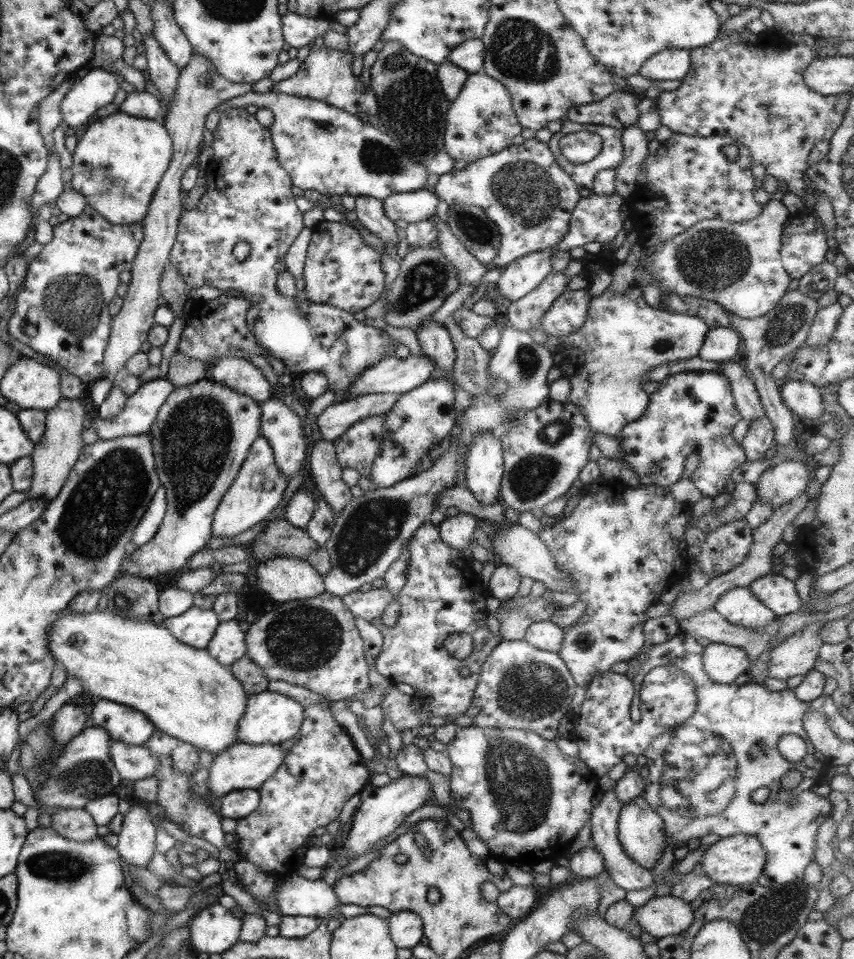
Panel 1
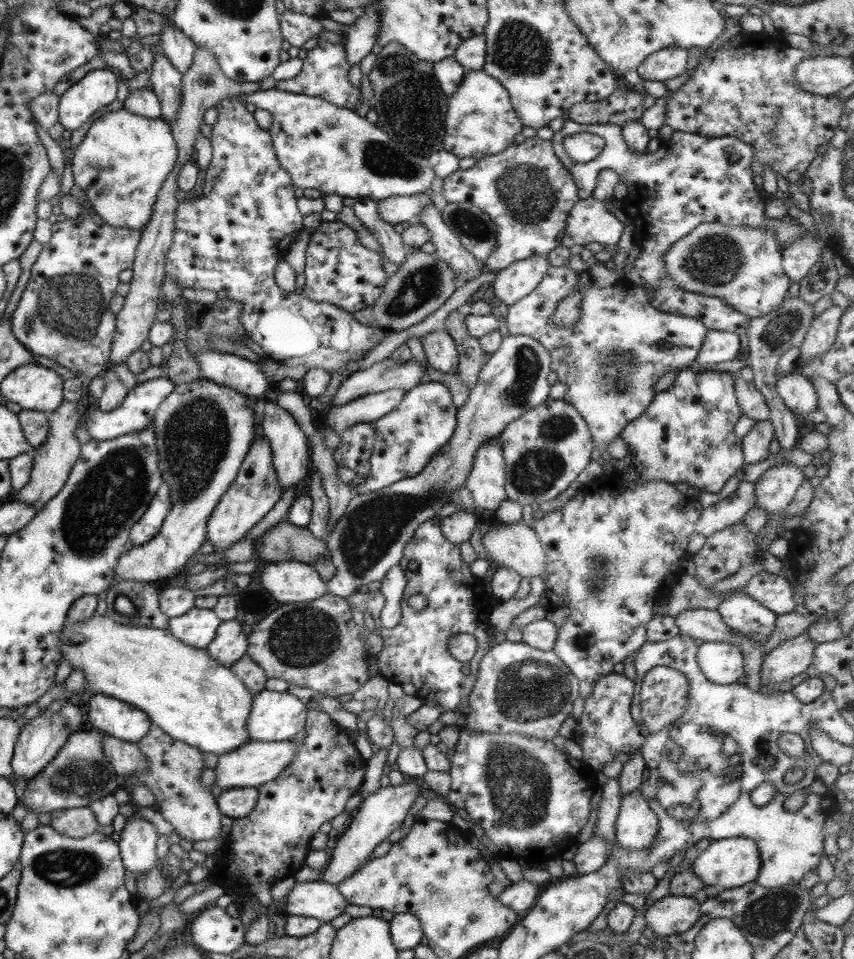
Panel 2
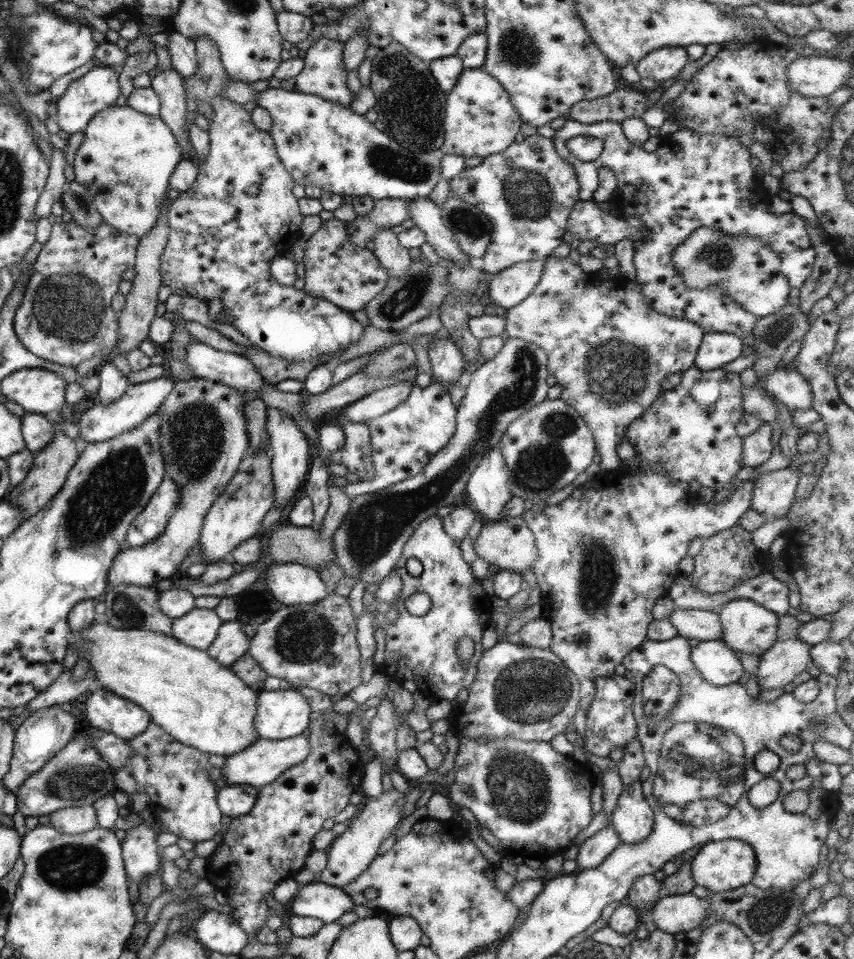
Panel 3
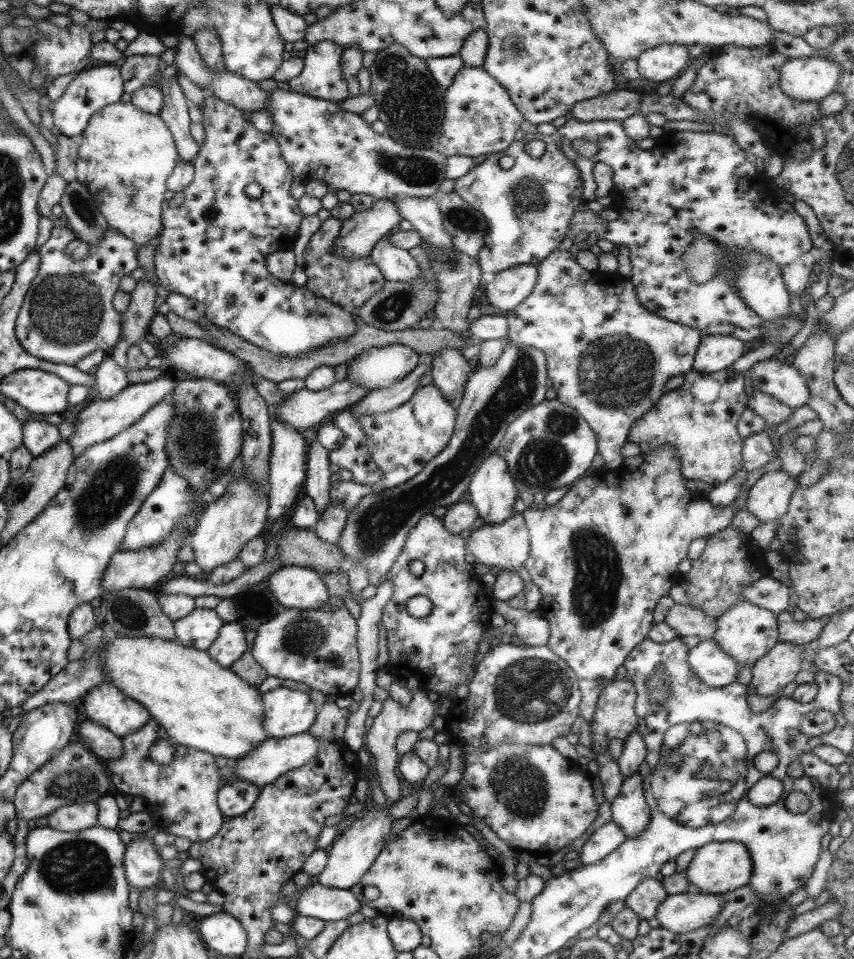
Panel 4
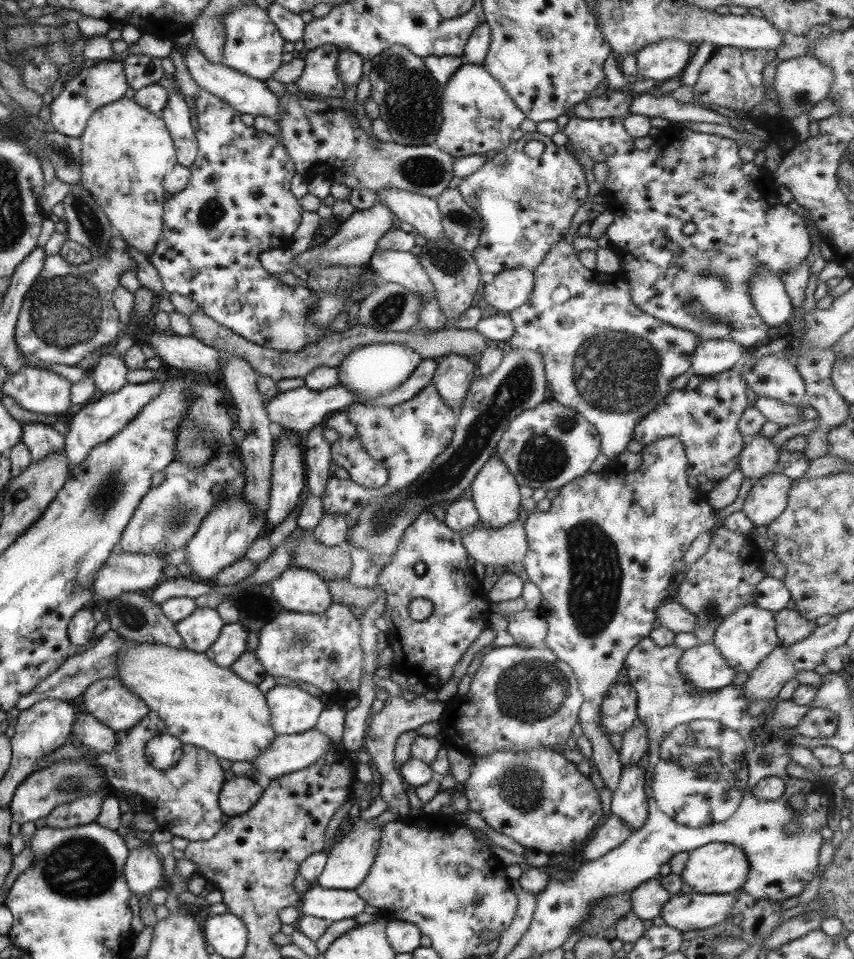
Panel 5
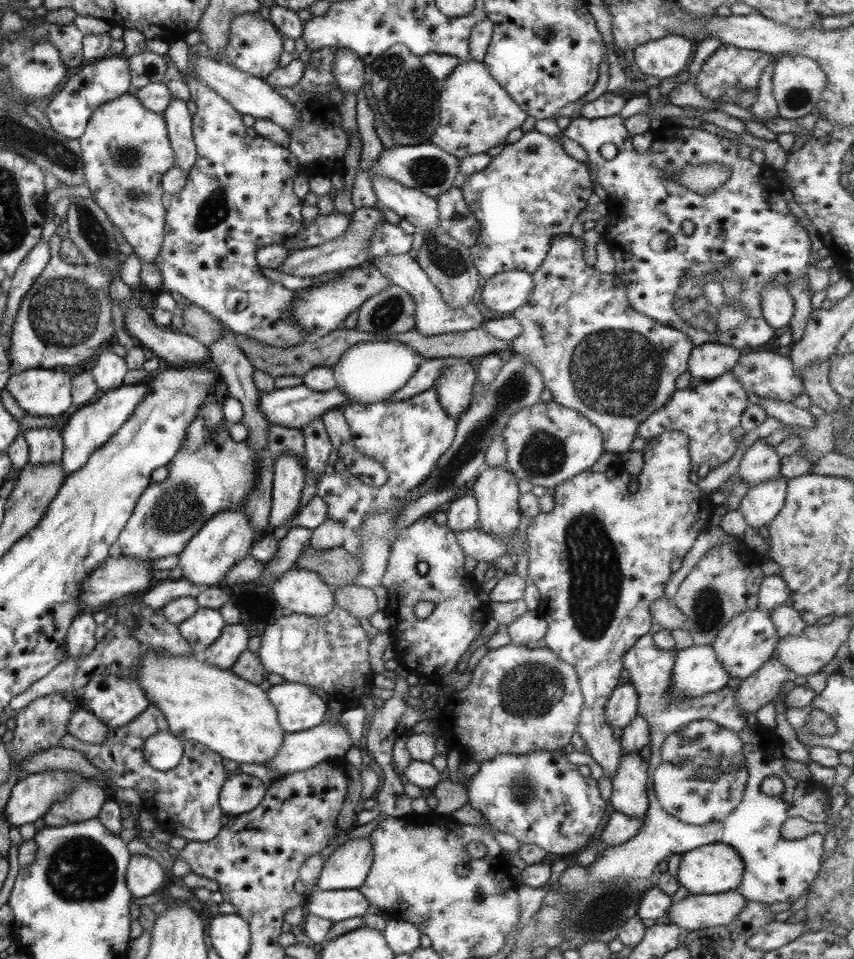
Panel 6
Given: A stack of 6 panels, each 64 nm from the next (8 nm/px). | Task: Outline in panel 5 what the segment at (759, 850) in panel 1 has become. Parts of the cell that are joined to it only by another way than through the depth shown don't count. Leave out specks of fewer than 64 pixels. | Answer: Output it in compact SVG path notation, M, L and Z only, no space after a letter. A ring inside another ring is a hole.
M709 843L689 852L681 871L681 880L695 893L720 895L736 892L747 879L749 866L741 848L733 844Z

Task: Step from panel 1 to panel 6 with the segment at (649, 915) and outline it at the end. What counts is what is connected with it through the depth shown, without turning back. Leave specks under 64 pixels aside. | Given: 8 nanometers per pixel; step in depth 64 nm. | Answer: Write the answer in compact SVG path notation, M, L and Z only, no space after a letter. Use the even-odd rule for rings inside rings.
M725 891L719 894L687 894L677 902L671 902L665 916L671 919L671 923L683 928L686 931L699 930L699 928L713 928L713 926L723 926L729 924L737 918L737 914L743 910L745 898L735 891Z

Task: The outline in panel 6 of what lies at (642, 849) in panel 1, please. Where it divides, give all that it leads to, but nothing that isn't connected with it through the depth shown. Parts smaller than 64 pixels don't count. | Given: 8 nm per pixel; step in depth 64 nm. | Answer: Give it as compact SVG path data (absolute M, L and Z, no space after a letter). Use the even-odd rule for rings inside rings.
M635 751L620 753L619 767L613 777L610 811L644 819L647 810L647 762Z

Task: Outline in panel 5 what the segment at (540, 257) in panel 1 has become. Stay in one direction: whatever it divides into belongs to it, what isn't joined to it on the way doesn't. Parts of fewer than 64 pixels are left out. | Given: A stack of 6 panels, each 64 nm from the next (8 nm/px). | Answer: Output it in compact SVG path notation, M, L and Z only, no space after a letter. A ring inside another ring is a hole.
M515 267L494 274L493 279L484 283L482 297L500 314L521 306L534 287L533 270Z

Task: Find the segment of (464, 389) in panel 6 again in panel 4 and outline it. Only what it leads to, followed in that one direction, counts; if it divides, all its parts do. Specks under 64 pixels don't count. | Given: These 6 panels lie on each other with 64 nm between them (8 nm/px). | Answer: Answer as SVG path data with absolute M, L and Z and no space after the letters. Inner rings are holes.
M443 348L431 354L429 366L433 386L449 401L462 392L463 384L474 370L455 348Z

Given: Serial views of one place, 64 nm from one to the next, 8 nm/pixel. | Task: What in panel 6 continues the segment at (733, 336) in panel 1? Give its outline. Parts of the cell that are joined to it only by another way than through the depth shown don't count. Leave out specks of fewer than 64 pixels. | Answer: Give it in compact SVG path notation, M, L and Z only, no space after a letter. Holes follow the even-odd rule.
M699 342L691 349L686 371L691 379L713 380L729 372L742 352L729 344Z

